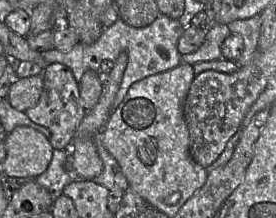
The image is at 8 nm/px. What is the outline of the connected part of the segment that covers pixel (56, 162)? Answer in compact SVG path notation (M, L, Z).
M54 149L48 169L36 178L48 190L54 202L64 194L63 190L70 182L87 180L76 175L72 166L71 171L66 170L67 155L67 150Z

